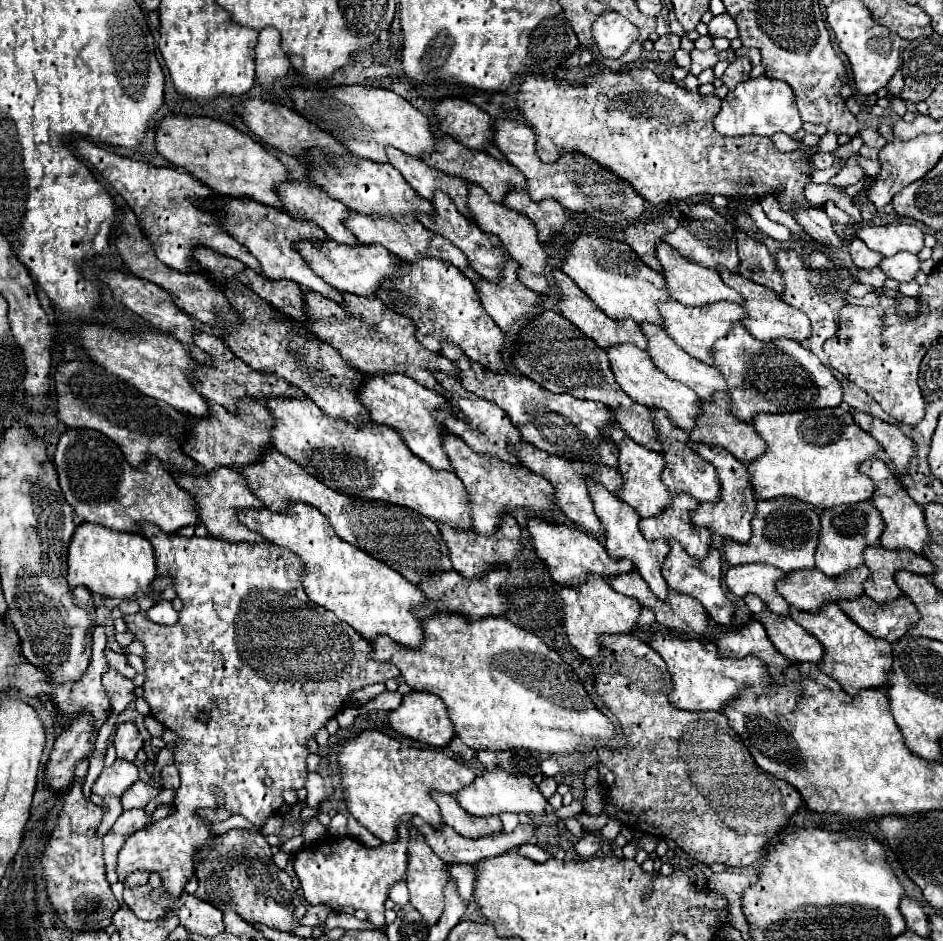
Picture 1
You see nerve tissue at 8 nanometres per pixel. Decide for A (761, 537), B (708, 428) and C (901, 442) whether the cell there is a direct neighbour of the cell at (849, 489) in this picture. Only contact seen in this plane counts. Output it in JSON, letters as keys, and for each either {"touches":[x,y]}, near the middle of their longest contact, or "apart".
{"A":{"touches":[793,498]},"B":{"touches":[762,439]},"C":{"touches":[866,431]}}

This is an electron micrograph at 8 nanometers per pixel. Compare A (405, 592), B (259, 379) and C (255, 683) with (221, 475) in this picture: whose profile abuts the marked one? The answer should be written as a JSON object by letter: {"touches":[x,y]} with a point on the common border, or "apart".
{"A":{"touches":[249,527]},"B":"apart","C":{"touches":[240,542]}}

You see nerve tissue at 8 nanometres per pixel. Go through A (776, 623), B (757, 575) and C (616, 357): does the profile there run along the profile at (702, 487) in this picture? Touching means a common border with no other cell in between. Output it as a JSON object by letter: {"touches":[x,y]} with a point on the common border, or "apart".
{"A":"apart","B":"apart","C":{"touches":[671,419]}}

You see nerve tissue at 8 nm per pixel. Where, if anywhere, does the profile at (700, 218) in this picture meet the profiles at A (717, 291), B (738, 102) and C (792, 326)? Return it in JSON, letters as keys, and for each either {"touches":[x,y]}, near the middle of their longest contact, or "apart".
{"A":{"touches":[689,259]},"B":"apart","C":{"touches":[729,270]}}

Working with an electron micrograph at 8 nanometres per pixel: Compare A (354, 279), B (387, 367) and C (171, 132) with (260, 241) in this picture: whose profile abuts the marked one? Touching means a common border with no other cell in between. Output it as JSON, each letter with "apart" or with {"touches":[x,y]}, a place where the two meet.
{"A":{"touches":[310,265]},"B":{"touches":[328,297]},"C":{"touches":[254,201]}}

